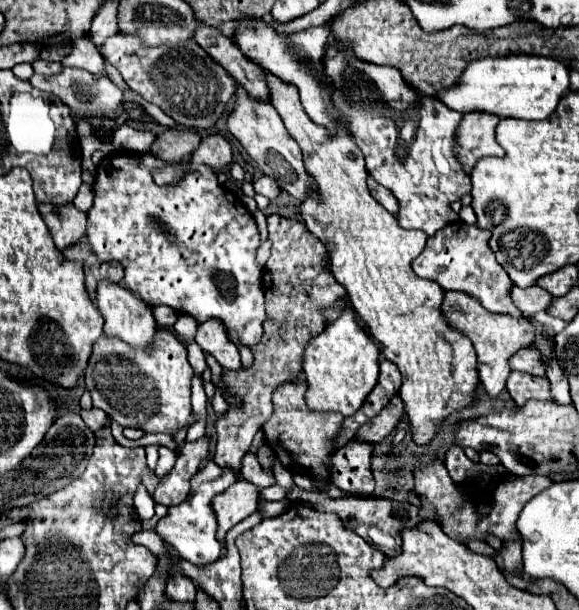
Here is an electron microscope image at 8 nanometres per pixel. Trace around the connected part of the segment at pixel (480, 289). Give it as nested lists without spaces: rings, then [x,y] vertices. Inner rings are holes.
[[[455,221],[427,239],[425,249],[421,251],[419,257],[413,259],[411,267],[419,277],[433,279],[447,291],[463,291],[463,293],[471,295],[491,313],[505,313],[505,315],[513,315],[515,319],[527,319],[535,329],[535,341],[529,347],[537,349],[541,353],[541,361],[543,361],[545,369],[549,369],[555,343],[545,335],[543,325],[539,321],[535,321],[529,315],[523,315],[517,309],[517,305],[513,303],[513,299],[511,299],[513,281],[503,271],[503,267],[495,261],[495,255],[489,249],[489,239],[491,239],[489,231],[481,231],[477,225],[467,225],[463,221]]]

